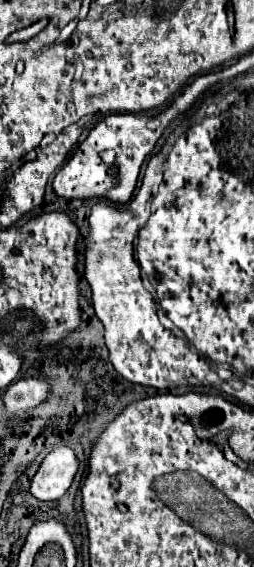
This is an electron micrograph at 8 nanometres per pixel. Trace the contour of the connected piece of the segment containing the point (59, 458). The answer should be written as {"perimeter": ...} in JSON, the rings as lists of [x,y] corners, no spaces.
{"perimeter":[[[69,447],[53,449],[31,481],[31,495],[39,501],[57,501],[67,493],[77,473],[77,457]]]}

